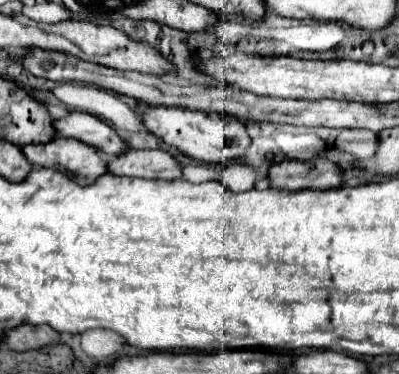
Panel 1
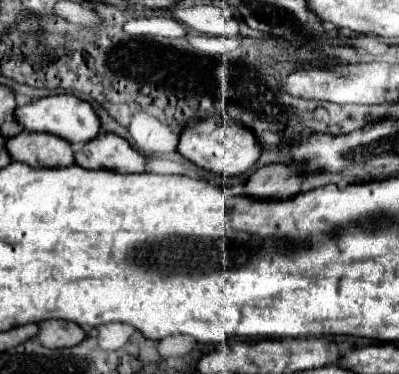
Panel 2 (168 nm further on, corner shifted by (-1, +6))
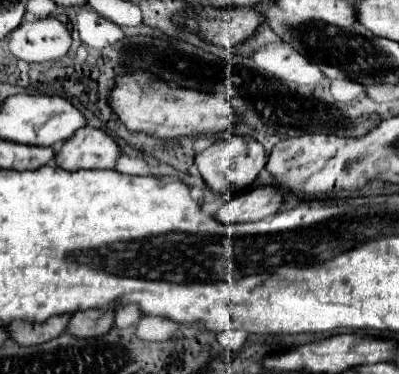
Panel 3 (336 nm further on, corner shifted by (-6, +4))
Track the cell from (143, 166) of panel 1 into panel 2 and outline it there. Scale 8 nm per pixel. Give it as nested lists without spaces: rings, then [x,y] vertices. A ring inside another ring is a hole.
[[[100,131],[94,141],[76,147],[74,161],[84,169],[110,169],[116,173],[142,173],[146,157],[126,139]]]

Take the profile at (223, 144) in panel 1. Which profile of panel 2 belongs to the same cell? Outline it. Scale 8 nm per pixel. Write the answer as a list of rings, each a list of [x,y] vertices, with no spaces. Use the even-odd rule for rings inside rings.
[[[210,117],[206,121],[200,121],[200,123],[188,127],[182,133],[180,143],[178,143],[178,153],[182,157],[190,159],[200,169],[212,171],[222,177],[240,177],[256,165],[256,161],[262,153],[262,147],[256,141],[254,133],[250,129],[246,129],[244,125],[224,123],[220,117]]]

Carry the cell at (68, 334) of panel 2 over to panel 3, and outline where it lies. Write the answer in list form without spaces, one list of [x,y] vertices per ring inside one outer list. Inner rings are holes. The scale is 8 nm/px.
[[[77,311],[69,323],[67,323],[67,333],[69,335],[75,335],[81,337],[81,339],[87,339],[87,337],[101,337],[105,335],[111,327],[113,327],[113,319],[115,315],[111,311],[103,313],[103,311]]]

